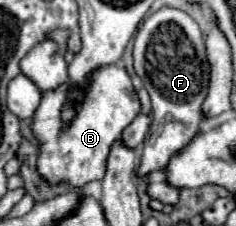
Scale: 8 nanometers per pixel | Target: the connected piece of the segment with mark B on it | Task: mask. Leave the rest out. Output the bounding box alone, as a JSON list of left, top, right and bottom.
[33,65,141,200]

